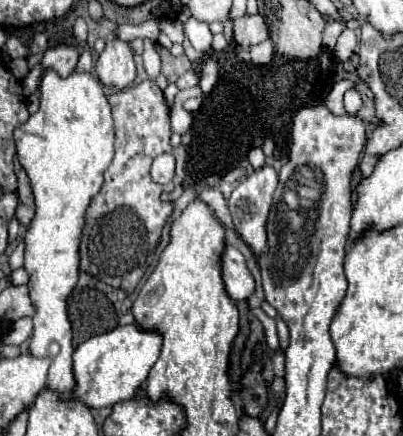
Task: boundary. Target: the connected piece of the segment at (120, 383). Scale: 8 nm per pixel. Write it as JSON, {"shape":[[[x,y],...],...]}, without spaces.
{"shape":[[[136,323],[120,325],[106,335],[90,337],[74,351],[76,399],[84,401],[88,407],[106,407],[132,399],[156,363],[160,347],[162,335],[158,331],[140,329]]]}

